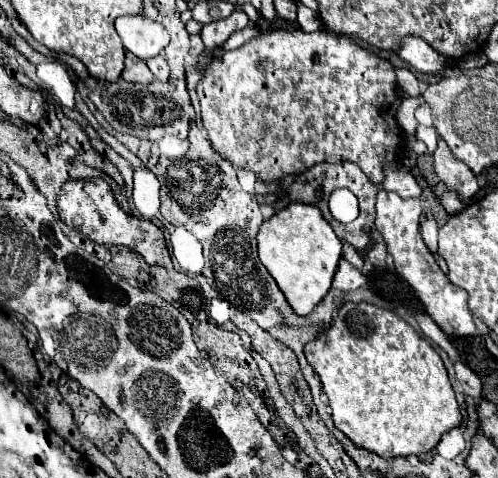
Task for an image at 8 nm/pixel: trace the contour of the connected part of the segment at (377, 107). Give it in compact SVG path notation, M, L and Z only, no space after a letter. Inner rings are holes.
M269 31L263 33L259 39L249 41L247 45L235 49L235 51L227 51L223 55L223 59L213 59L205 71L203 77L197 85L197 95L201 101L201 119L203 119L203 127L207 129L211 147L215 153L219 153L225 161L229 161L231 165L239 167L239 169L247 169L253 171L261 181L271 183L271 181L281 181L287 175L301 175L307 169L311 169L317 163L339 163L339 161L353 161L357 163L365 175L373 181L373 183L381 183L383 181L383 155L385 155L385 163L395 161L397 159L397 145L399 145L399 125L395 121L395 111L399 107L399 99L395 95L395 69L387 59L377 57L373 51L359 47L357 43L353 43L347 35L337 35L337 33L327 33L327 31L315 31L315 33L305 33L305 31ZM257 63L261 63L265 69L259 71Z

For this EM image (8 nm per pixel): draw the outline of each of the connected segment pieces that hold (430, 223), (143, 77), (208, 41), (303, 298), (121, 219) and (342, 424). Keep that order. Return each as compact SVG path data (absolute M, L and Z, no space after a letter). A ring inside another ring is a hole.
M427 219L421 223L421 235L423 235L423 241L429 247L429 251L435 255L437 253L437 225L433 219Z
M125 51L125 69L121 77L129 83L151 83L153 81L153 73L145 65L145 61L141 61L129 51Z
M235 9L229 17L219 19L219 21L215 21L215 23L209 23L209 25L203 25L201 39L203 39L205 49L213 51L215 47L223 45L223 43L229 39L231 33L243 29L247 23L249 23L249 17L245 15L245 11Z
M291 203L269 221L263 221L257 233L259 261L277 281L285 299L297 315L309 315L327 295L331 279L341 259L341 241L313 205Z
M103 179L67 181L59 193L59 213L67 225L71 221L73 227L79 227L81 231L85 231L93 241L105 243L105 245L125 245L131 251L139 253L149 265L159 265L159 267L171 269L171 255L167 251L163 231L151 221L131 217L129 213L125 213L117 205L109 185Z
M345 303L331 327L313 343L305 345L305 357L323 383L335 427L341 429L357 447L381 457L429 453L449 429L461 425L463 417L439 353L429 345L429 341L419 337L405 319L387 309L369 303Z

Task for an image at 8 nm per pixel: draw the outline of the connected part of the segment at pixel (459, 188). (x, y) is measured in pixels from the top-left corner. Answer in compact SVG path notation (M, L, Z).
M439 139L439 145L433 153L433 165L437 177L447 185L447 189L455 191L463 201L477 195L479 183L475 175L469 171L469 167L465 167L465 163L455 159L455 155L449 151L443 139Z

